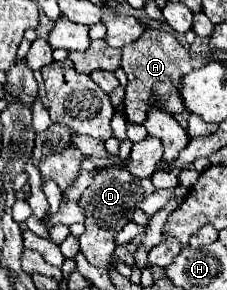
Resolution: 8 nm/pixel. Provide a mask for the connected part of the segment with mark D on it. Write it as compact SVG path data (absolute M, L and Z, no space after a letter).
M104 167L104 169L94 169L92 173L94 173L94 181L80 199L80 205L84 205L84 211L86 211L86 221L84 221L86 231L80 235L80 251L86 255L88 263L108 273L110 271L108 261L116 249L116 235L120 227L126 225L128 209L132 209L134 203L142 201L144 195L150 195L156 189L150 179L132 177L122 167Z

